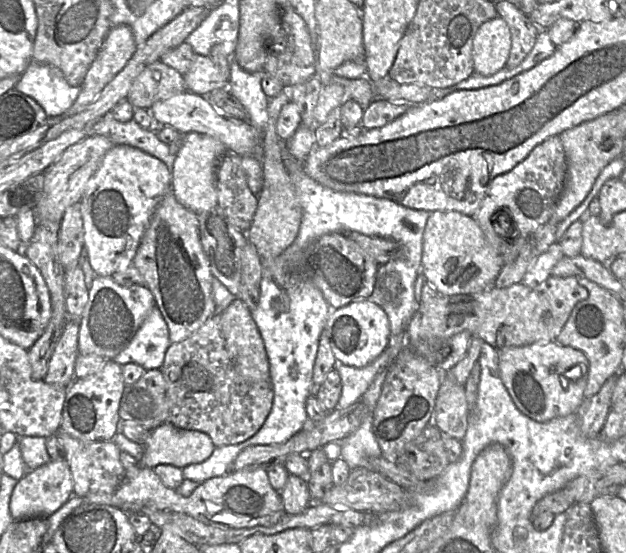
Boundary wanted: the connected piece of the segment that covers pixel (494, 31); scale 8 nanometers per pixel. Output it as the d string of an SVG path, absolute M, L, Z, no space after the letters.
M497 16L477 30L472 48L474 73L490 76L505 67L511 49L511 32L506 21Z

